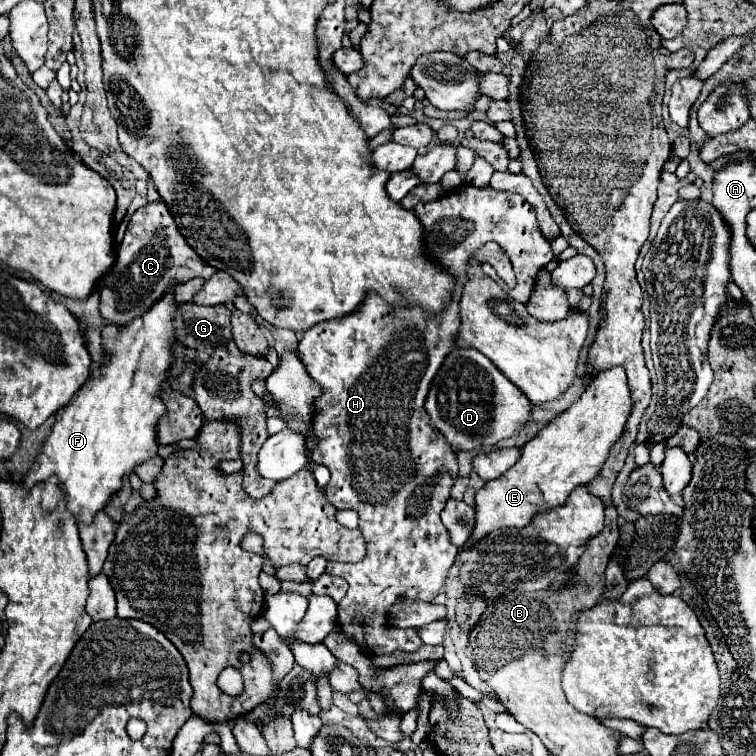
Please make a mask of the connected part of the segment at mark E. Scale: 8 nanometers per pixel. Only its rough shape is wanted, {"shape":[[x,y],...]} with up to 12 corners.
{"shape":[[623,366],[477,492],[465,546],[523,528],[601,472],[633,400]]}

